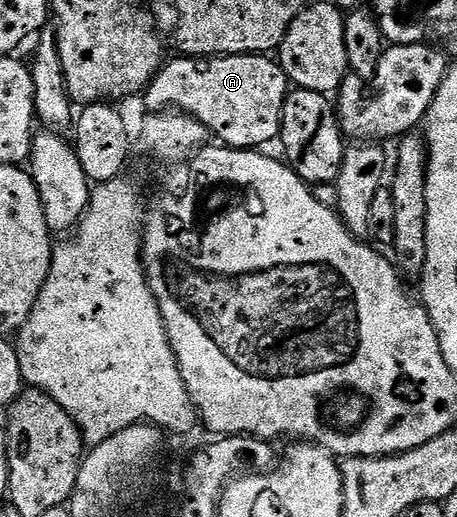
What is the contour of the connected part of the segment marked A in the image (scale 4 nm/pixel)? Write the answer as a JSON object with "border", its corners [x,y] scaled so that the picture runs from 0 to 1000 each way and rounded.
{"border":[[[575,106],[392,110],[361,120],[313,178],[333,219],[374,211],[418,222],[484,279],[519,288],[569,288],[613,267],[617,211],[635,174],[630,143],[602,112]]]}

